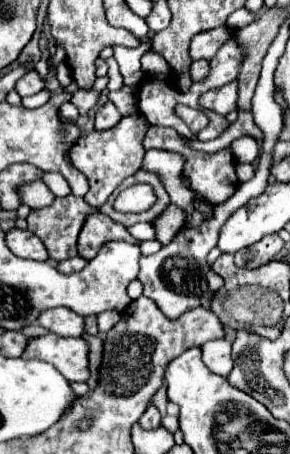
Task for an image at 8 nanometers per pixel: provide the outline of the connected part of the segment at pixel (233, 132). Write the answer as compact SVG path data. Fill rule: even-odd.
M239 112L237 120L235 120L219 138L207 142L207 146L205 146L205 142L199 142L199 140L195 140L195 138L193 138L193 140L183 138L183 140L187 140L187 144L189 144L193 150L217 152L217 150L227 148L227 144L231 144L233 140L237 140L237 138L241 138L241 136L251 136L251 138L255 138L257 142L263 140L263 132L261 132L261 130L257 128L257 124L253 122L253 114L251 114L251 112Z

